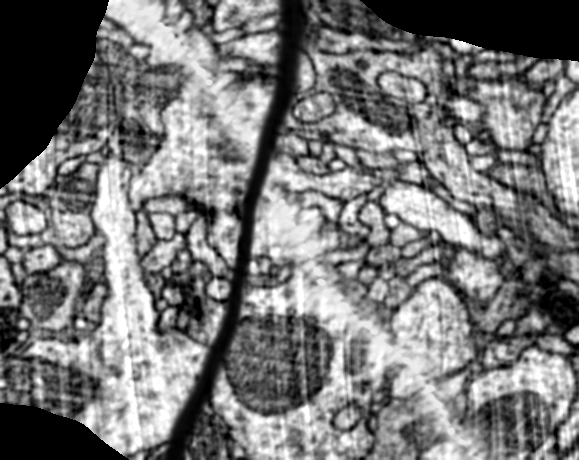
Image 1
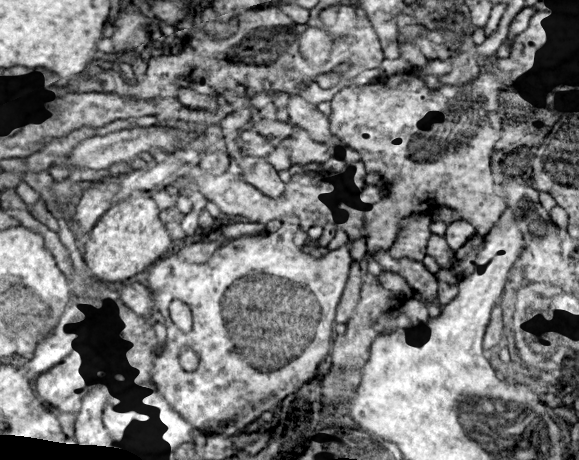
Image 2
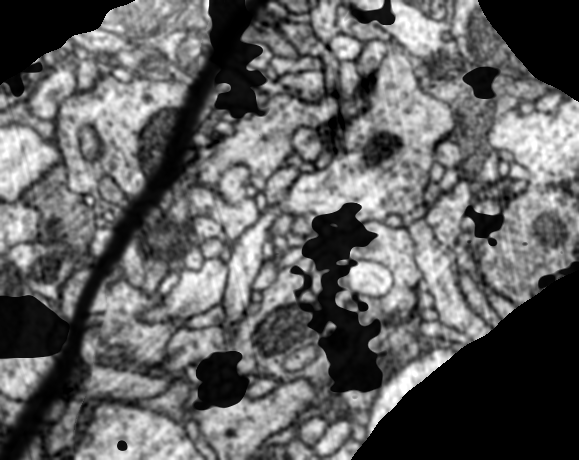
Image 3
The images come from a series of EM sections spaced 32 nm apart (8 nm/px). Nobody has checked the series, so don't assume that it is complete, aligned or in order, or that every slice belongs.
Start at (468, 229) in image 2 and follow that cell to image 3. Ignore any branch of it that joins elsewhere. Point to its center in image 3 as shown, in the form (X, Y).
(344, 48)

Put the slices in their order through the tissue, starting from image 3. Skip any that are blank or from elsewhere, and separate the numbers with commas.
3, 1, 2

